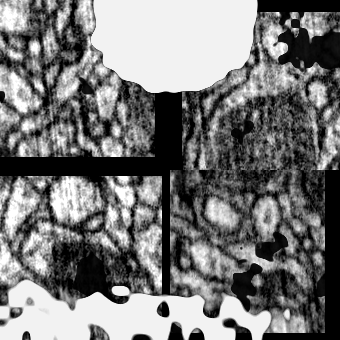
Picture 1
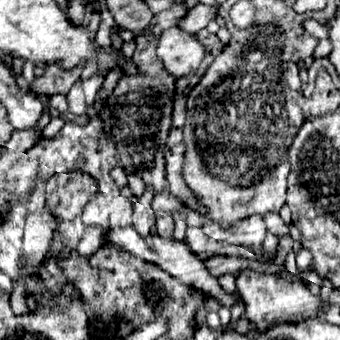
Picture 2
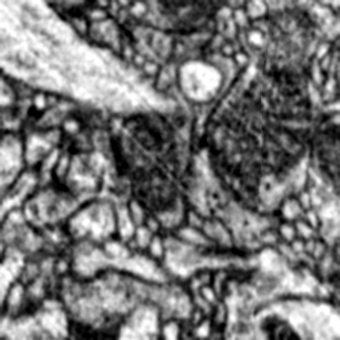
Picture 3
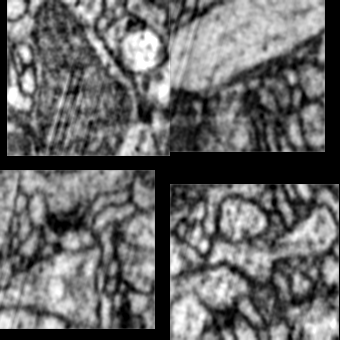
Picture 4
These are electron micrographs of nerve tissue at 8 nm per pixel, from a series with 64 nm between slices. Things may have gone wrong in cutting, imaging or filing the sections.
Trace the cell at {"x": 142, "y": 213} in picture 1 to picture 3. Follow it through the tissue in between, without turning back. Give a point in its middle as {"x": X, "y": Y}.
{"x": 144, "y": 236}

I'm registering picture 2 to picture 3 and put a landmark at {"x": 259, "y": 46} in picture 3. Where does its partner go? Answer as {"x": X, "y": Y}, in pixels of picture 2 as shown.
{"x": 243, "y": 20}

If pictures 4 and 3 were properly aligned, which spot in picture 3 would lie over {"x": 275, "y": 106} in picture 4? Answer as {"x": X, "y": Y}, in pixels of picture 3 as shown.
{"x": 47, "y": 143}

